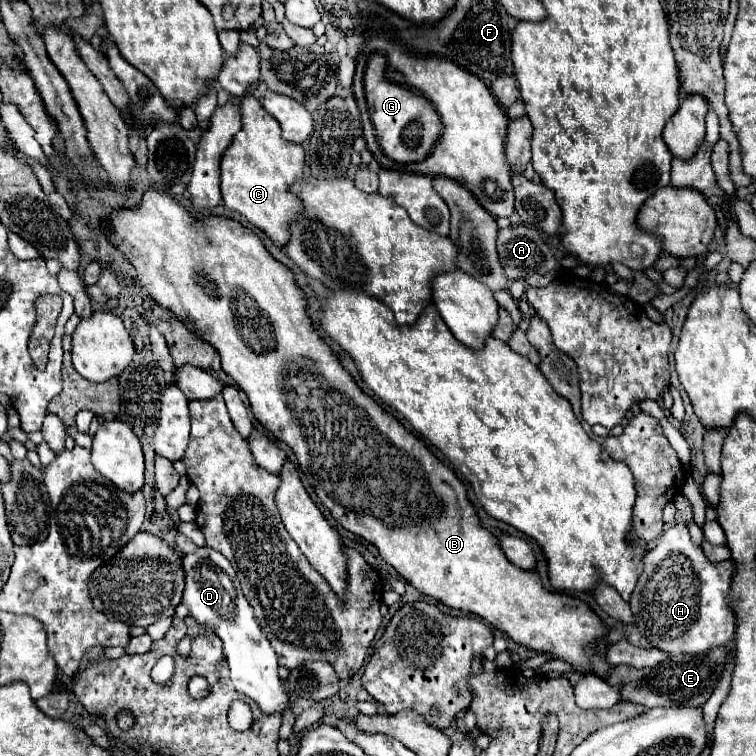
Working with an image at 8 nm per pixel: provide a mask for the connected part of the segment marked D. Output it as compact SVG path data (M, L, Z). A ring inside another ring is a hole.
M202 546L192 554L184 554L182 566L186 578L182 602L200 626L206 626L224 642L224 656L228 658L234 688L242 694L248 694L248 698L252 698L262 708L262 712L282 712L290 698L276 672L278 656L254 620L254 612L242 594L232 564L220 552Z

